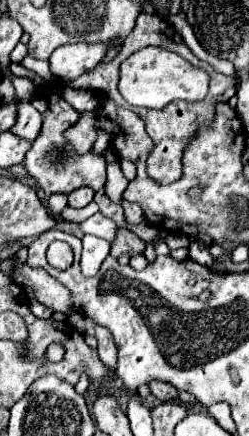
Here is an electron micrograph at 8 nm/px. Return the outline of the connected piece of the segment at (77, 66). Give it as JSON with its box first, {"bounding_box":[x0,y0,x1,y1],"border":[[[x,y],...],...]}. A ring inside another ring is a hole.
{"bounding_box":[49,43,105,81],"border":[[[75,43],[75,45],[63,45],[57,47],[49,59],[51,75],[55,79],[73,81],[81,77],[85,71],[91,71],[105,55],[103,45],[91,45],[91,43]]]}

